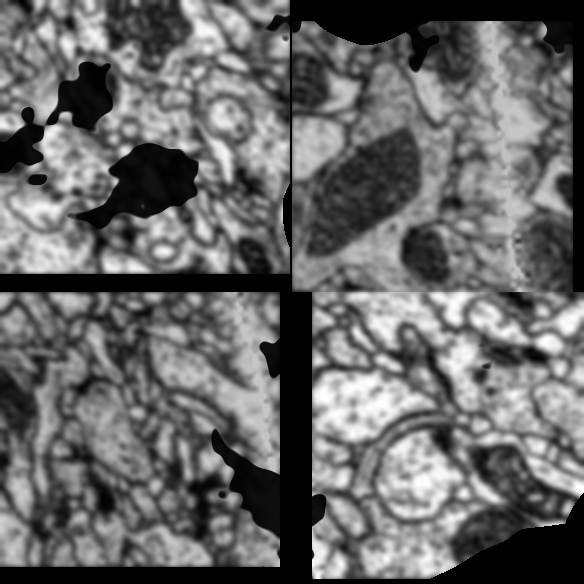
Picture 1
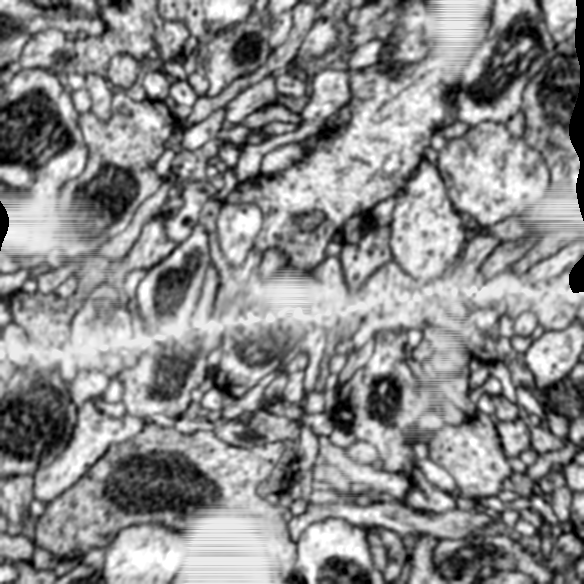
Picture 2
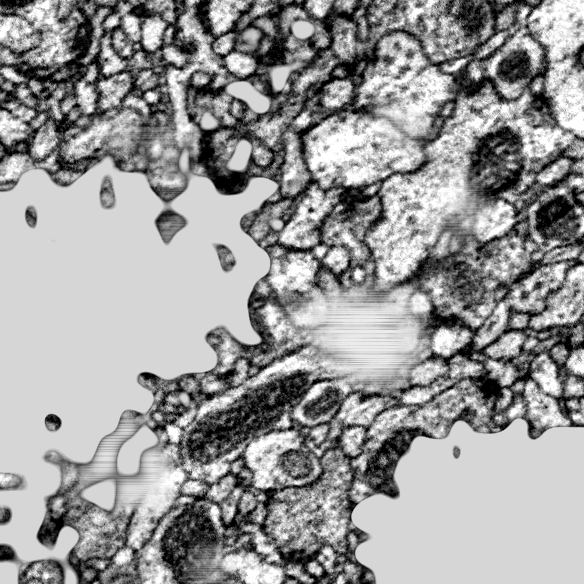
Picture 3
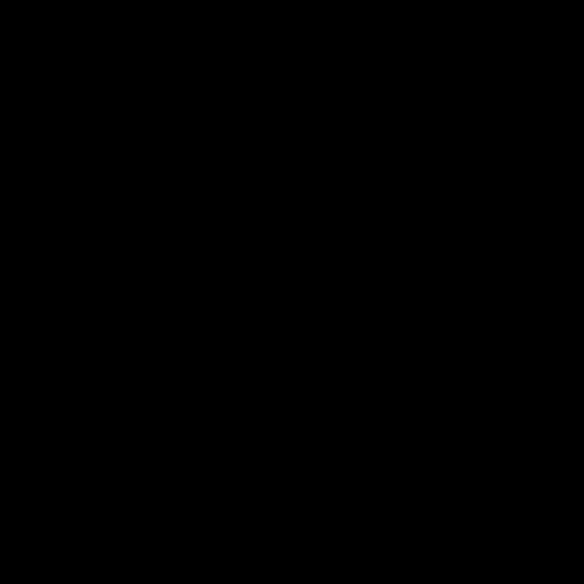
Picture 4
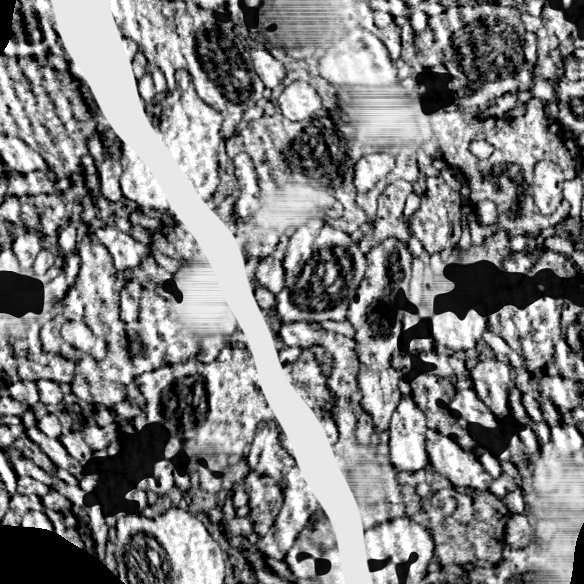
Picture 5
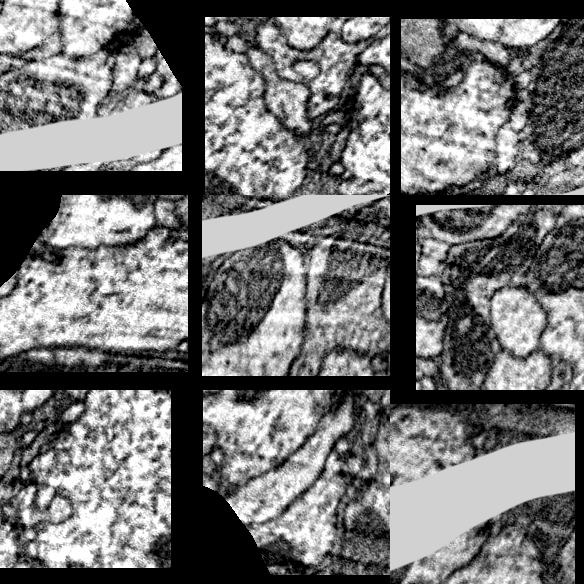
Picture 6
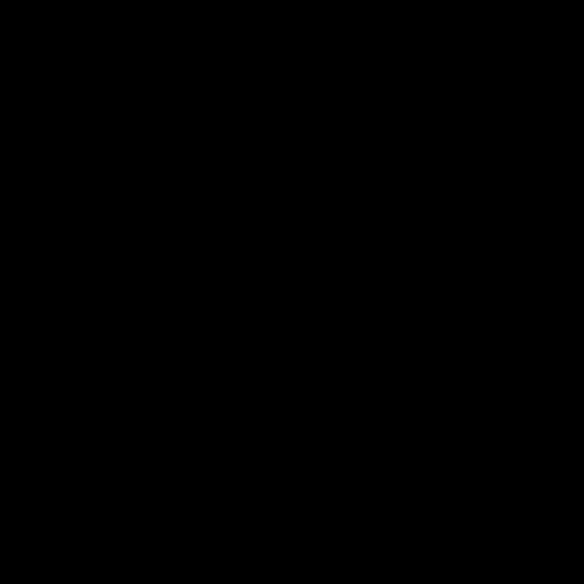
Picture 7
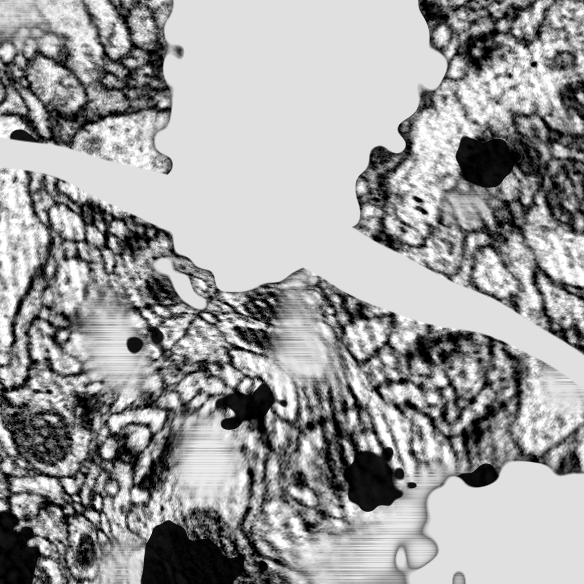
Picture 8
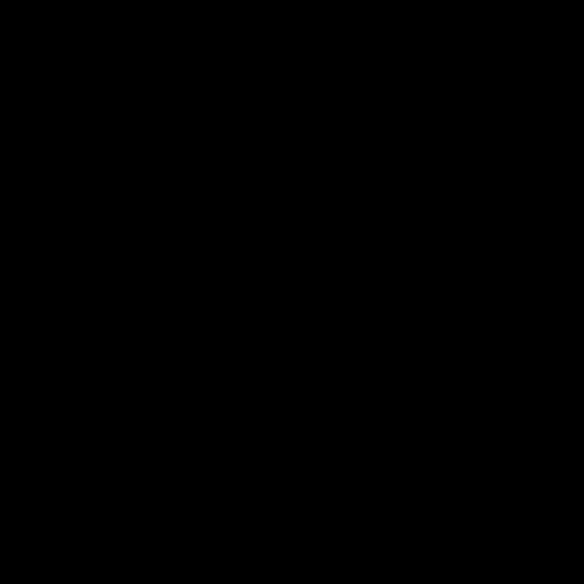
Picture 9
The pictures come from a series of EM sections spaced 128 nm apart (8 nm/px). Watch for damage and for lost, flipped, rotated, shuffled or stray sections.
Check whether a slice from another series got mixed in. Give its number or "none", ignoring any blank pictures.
6

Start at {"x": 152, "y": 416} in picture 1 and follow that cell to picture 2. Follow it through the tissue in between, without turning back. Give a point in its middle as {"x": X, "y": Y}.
{"x": 451, "y": 415}

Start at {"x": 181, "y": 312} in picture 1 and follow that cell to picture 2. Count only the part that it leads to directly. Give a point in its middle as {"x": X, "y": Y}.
{"x": 356, "y": 359}

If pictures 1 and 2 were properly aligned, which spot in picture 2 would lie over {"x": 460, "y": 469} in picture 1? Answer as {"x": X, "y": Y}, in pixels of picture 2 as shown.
{"x": 487, "y": 135}

